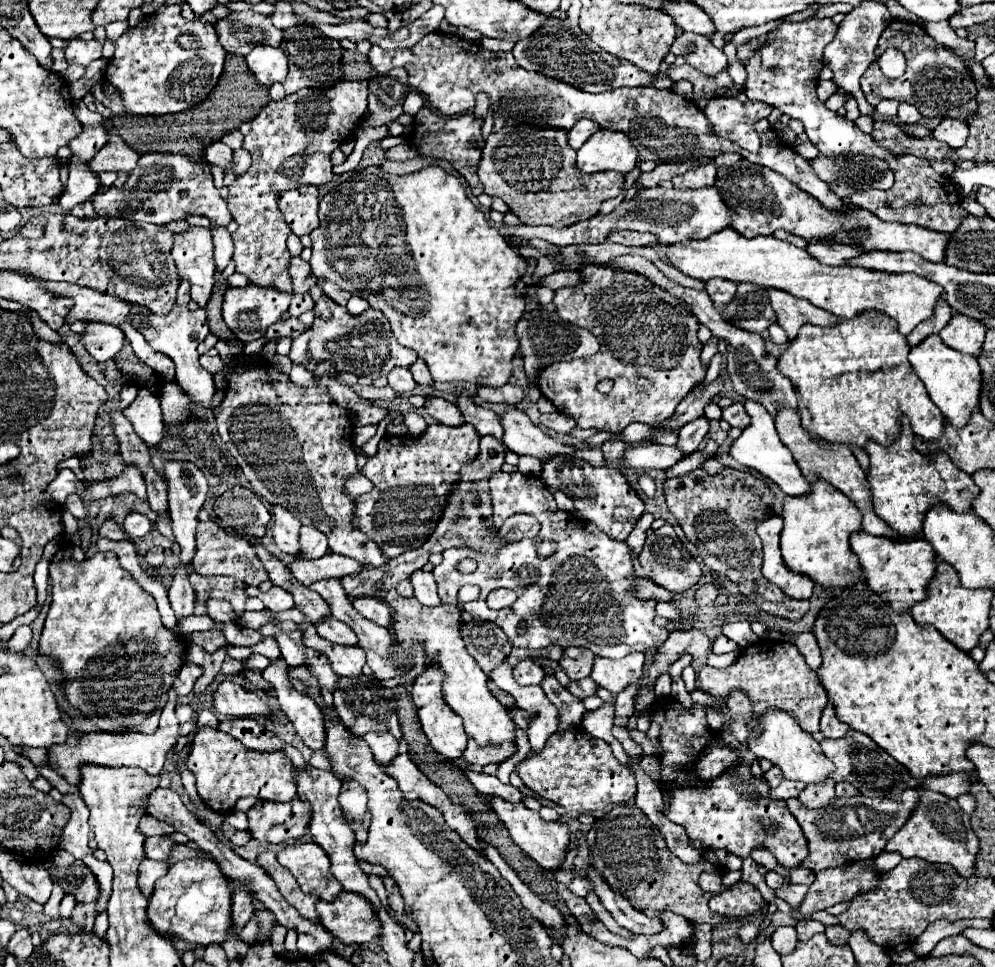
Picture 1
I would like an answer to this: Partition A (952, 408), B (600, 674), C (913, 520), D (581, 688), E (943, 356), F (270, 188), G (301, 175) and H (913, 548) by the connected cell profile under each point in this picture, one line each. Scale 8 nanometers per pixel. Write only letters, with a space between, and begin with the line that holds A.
A E
B
C
D
F G
H

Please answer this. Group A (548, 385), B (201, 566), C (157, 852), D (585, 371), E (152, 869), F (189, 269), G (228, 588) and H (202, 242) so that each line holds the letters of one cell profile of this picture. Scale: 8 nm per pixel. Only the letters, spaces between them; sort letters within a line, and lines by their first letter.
A D
B
C
E
F H
G

